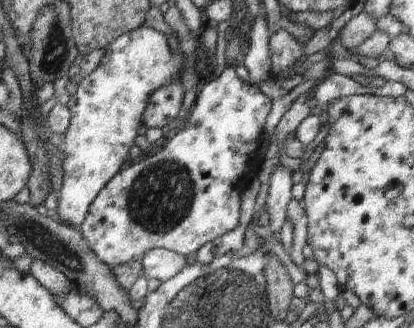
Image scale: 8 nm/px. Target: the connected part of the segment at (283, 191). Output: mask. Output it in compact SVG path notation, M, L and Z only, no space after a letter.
M281 164L272 172L264 210L269 213L269 224L274 233L280 232L287 221L287 206L293 198L291 190L297 177Z

